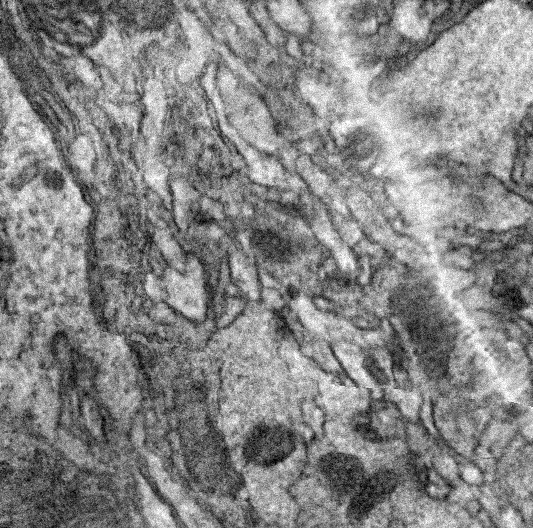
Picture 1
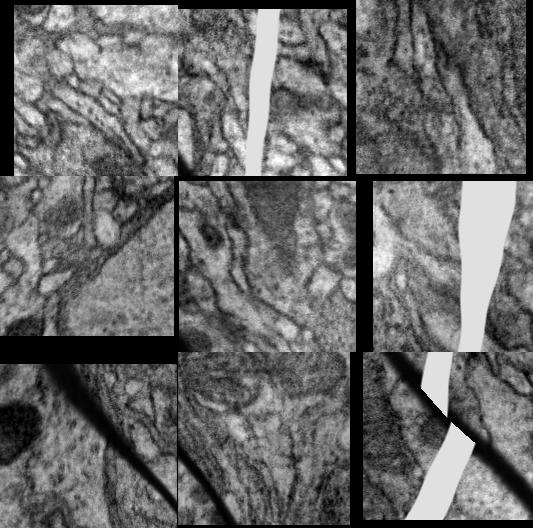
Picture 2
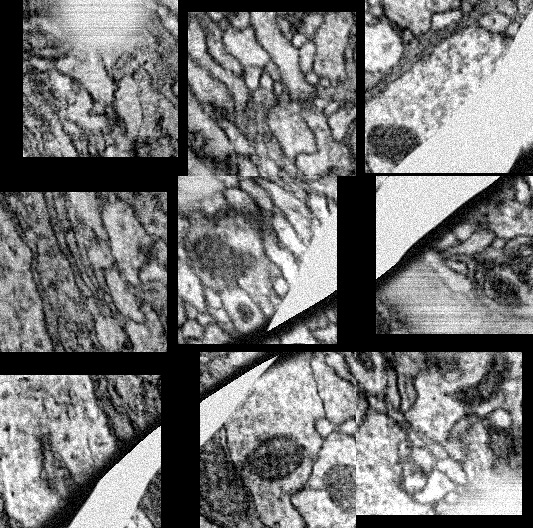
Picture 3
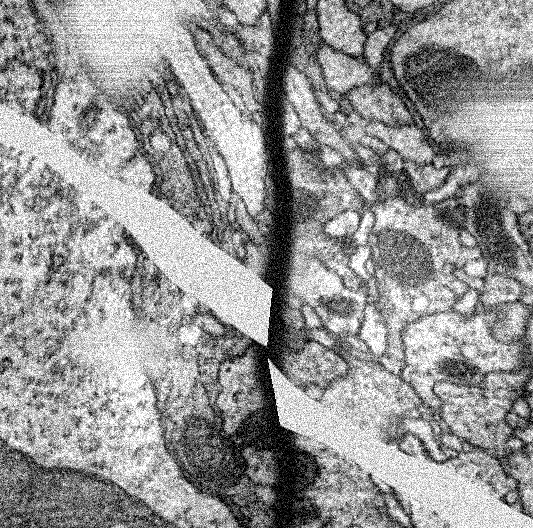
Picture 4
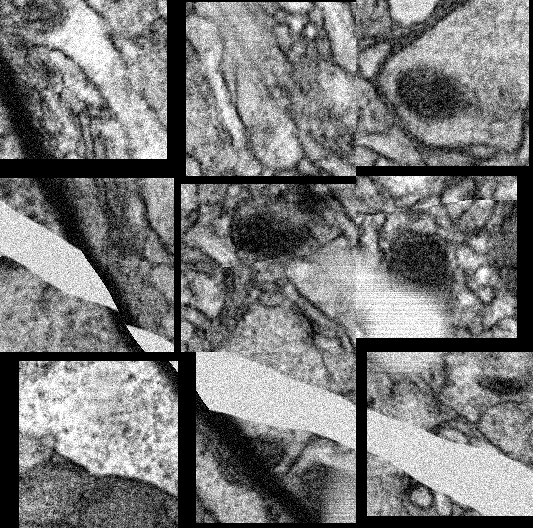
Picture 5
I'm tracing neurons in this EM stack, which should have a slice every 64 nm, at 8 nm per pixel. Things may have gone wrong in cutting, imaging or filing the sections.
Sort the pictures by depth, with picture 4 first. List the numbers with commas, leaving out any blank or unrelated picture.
4, 5, 3, 1, 2

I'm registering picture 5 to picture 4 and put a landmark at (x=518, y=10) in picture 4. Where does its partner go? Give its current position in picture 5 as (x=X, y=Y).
(x=504, y=28)

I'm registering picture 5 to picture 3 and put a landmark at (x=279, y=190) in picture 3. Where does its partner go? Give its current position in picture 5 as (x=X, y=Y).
(x=337, y=164)

